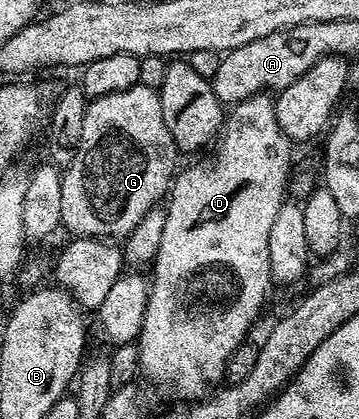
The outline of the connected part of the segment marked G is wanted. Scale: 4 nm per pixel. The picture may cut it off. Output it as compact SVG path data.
M137 84L129 87L125 91L117 91L116 93L94 98L88 104L87 110L85 111L85 127L81 131L79 150L75 153L73 163L66 166L65 172L63 173L63 187L61 189L62 228L64 230L68 229L71 235L78 235L80 238L125 239L145 219L145 215L149 215L149 211L156 208L162 202L159 200L163 196L164 198L168 196L171 182L177 172L175 156L177 156L175 140L165 123L165 115L161 115L161 99L154 88Z

